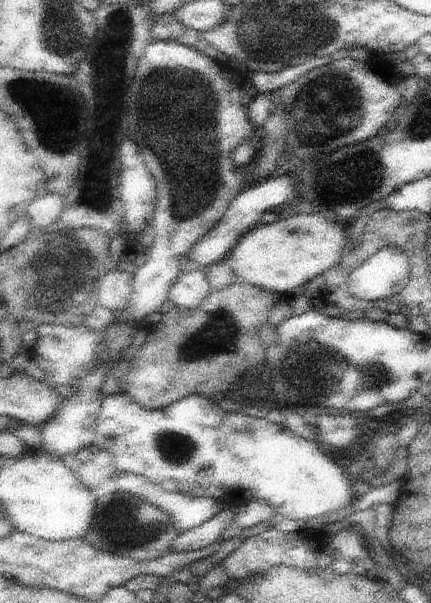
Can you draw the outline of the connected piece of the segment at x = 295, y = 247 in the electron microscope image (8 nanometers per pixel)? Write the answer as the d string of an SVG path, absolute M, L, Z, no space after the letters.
M295 214L287 220L255 226L233 246L227 258L237 282L289 298L294 288L337 266L348 239L347 226L324 214Z

